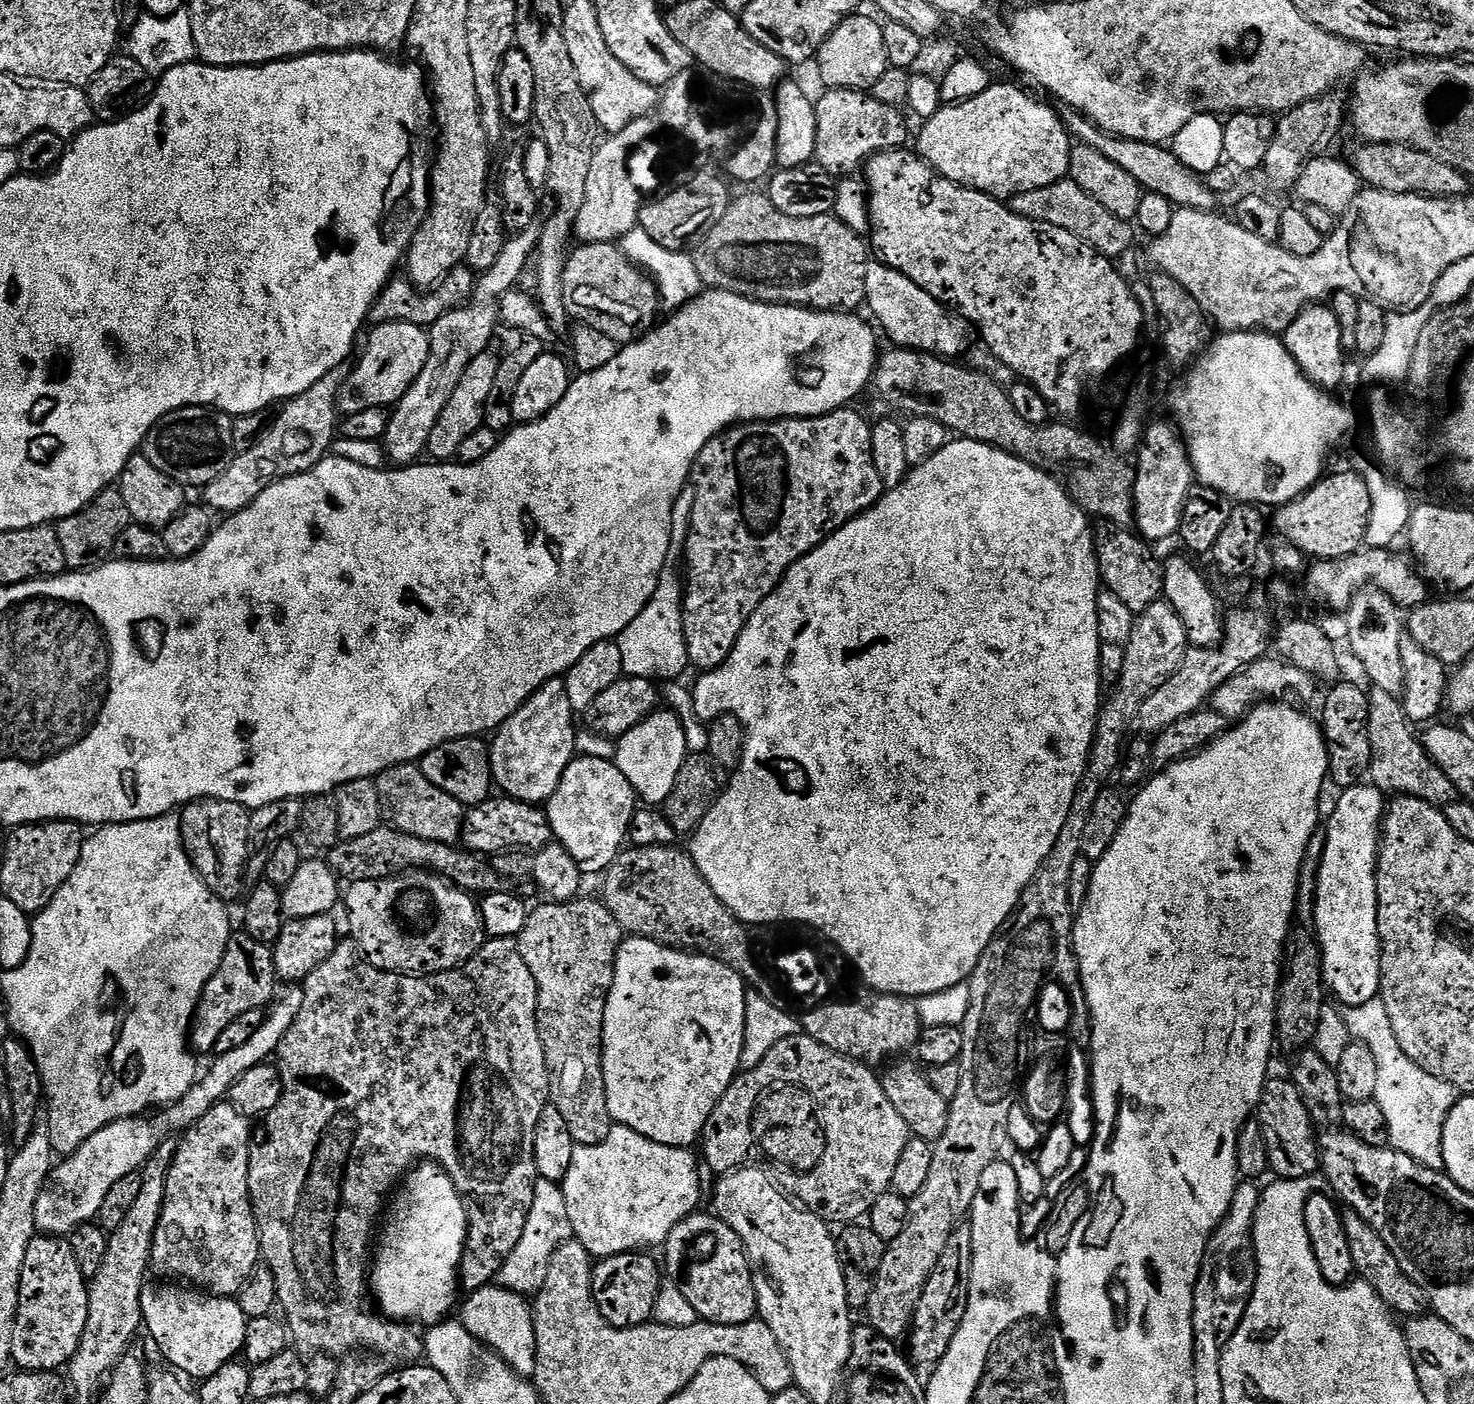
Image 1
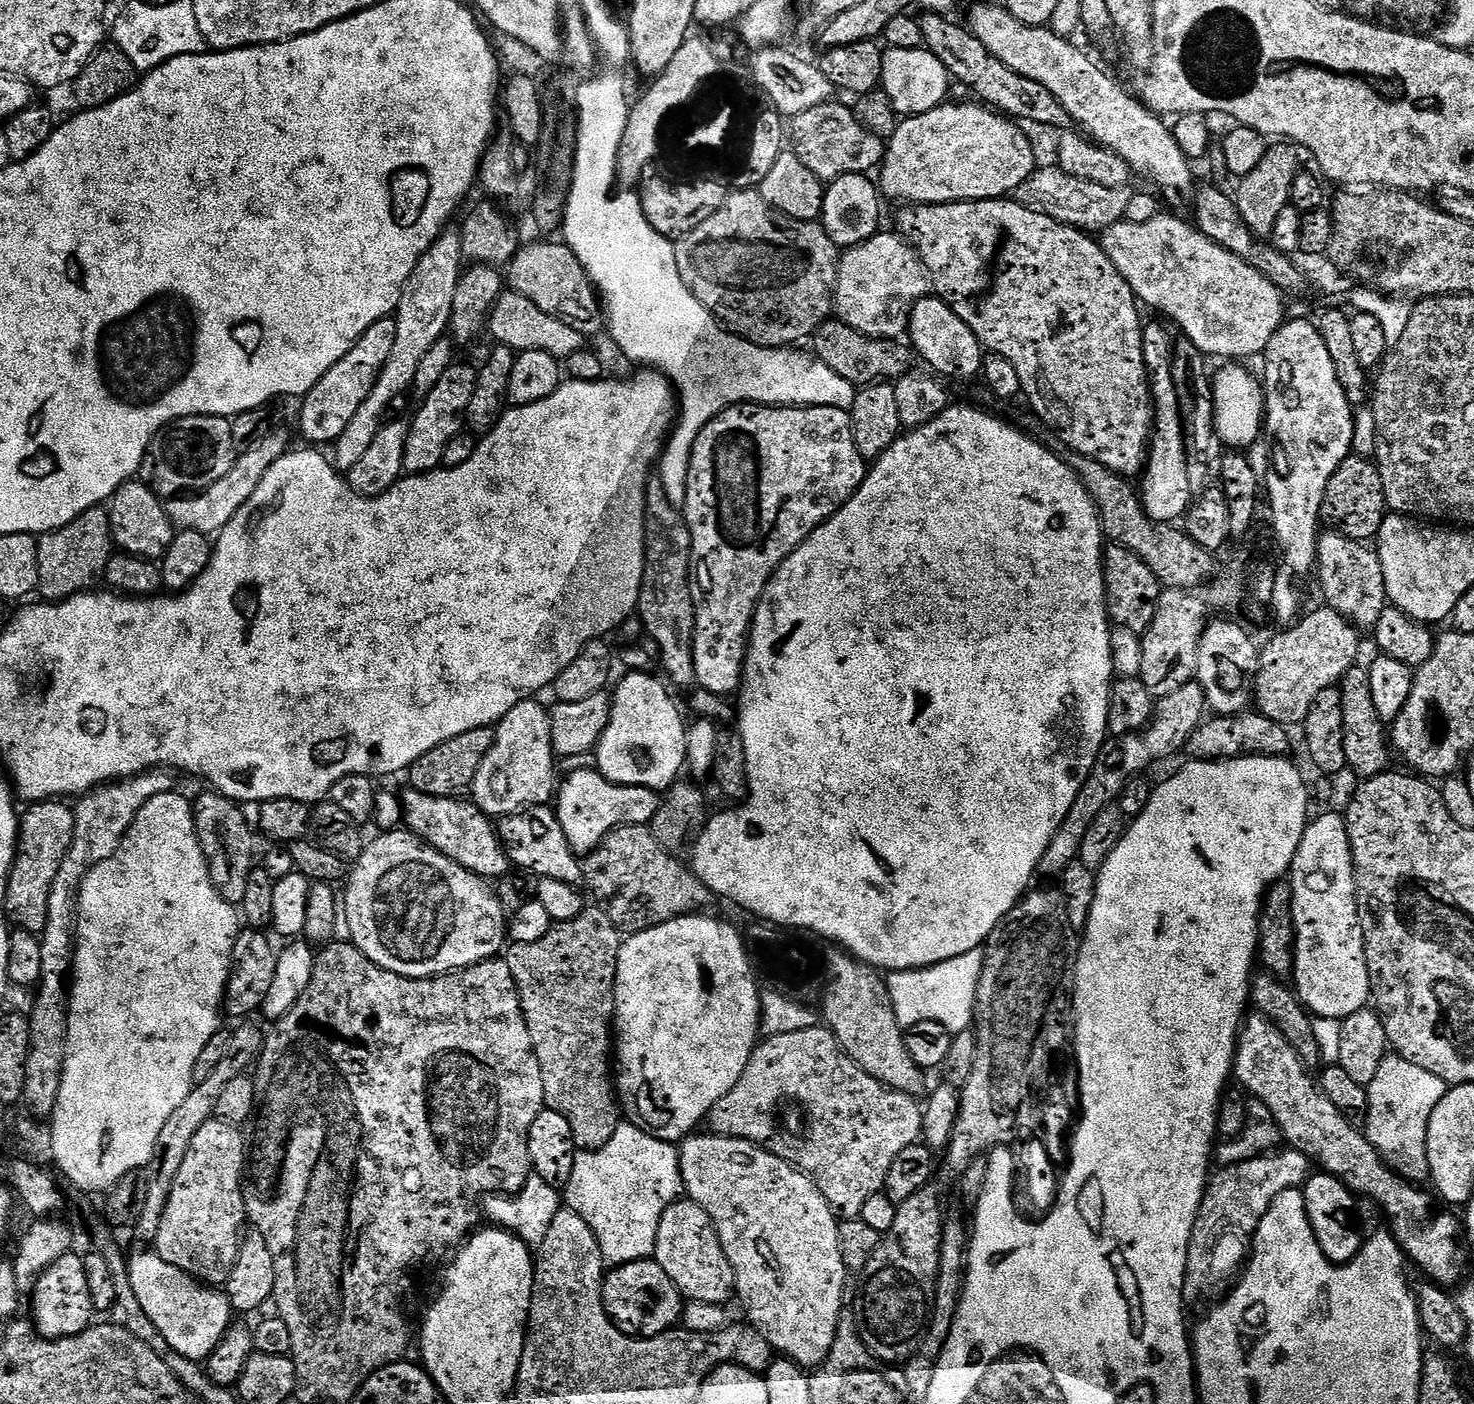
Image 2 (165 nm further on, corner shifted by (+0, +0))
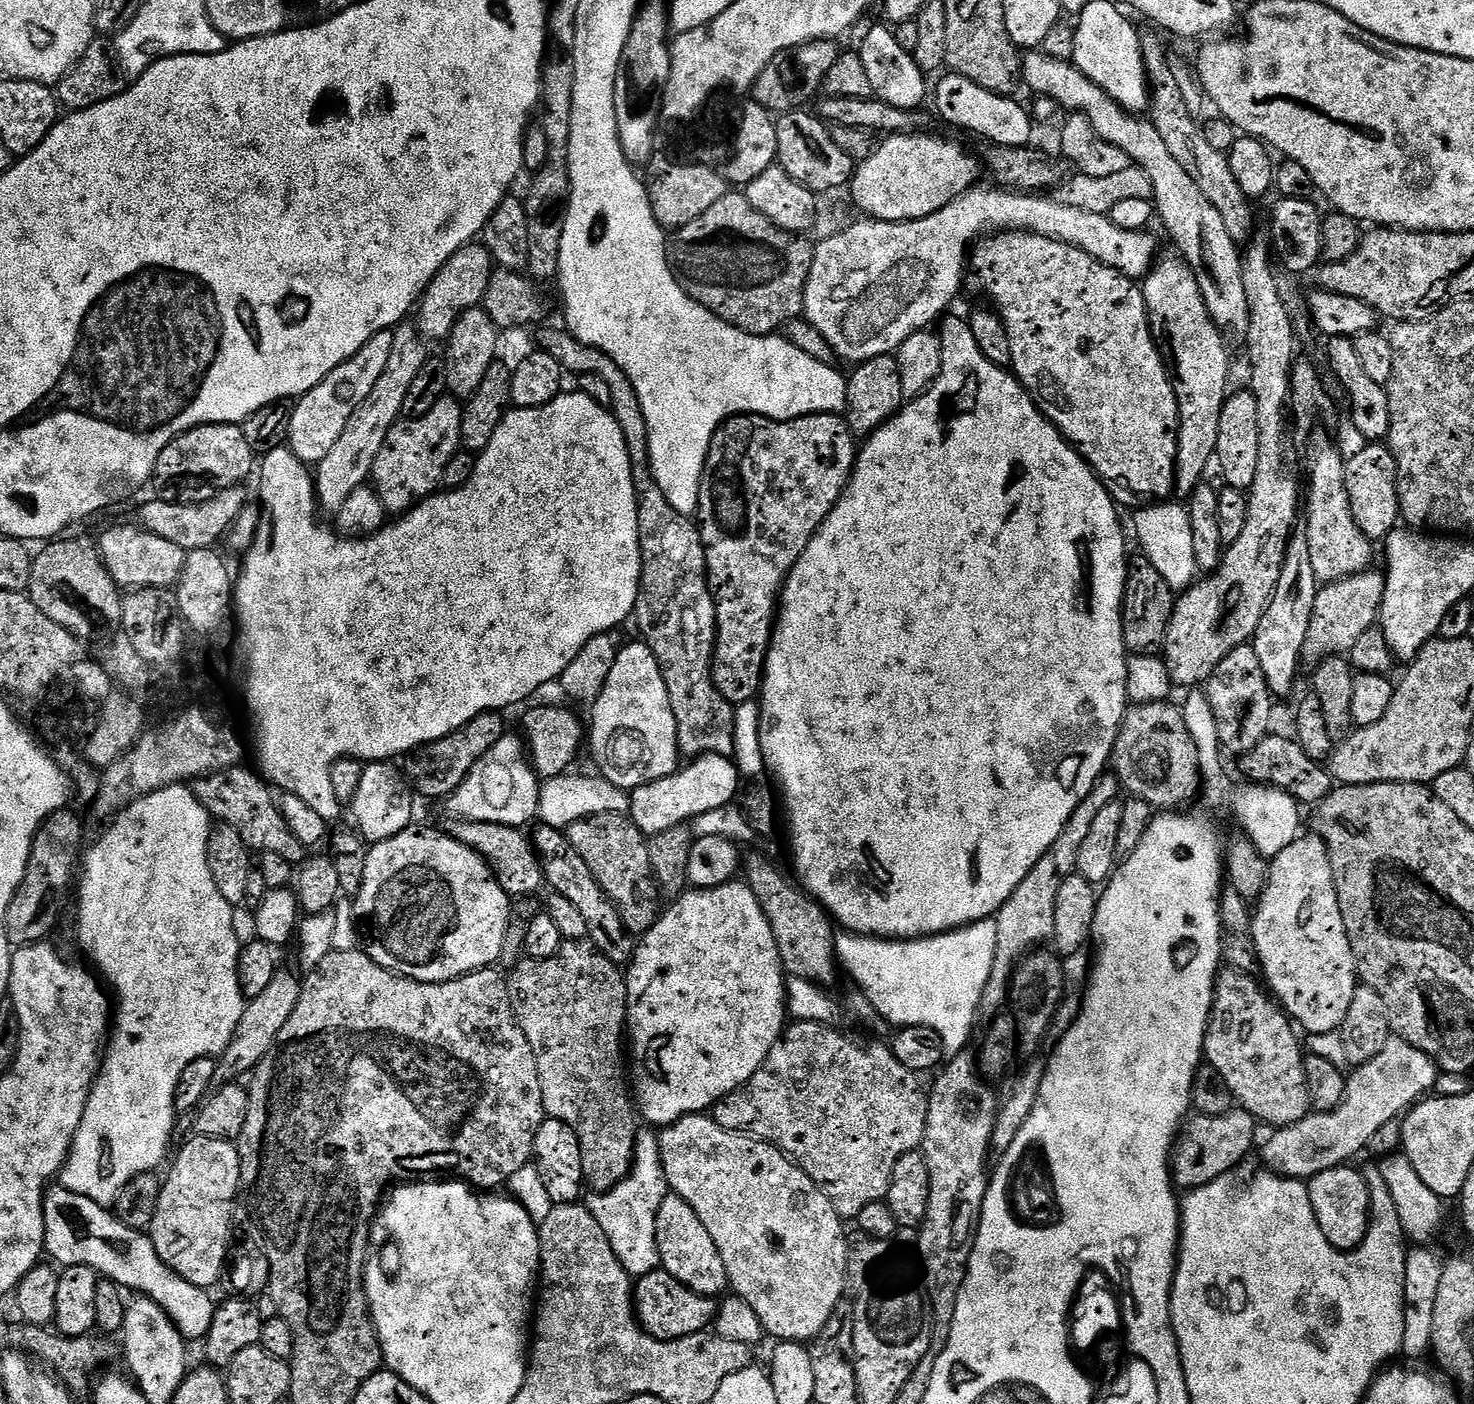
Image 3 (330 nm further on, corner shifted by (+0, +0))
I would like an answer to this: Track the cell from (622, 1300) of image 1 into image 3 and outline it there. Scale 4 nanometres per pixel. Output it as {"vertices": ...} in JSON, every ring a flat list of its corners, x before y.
{"vertices":[[663,1270,641,1276,634,1284,634,1315,655,1340,681,1340,705,1331,715,1321,717,1307,713,1297,699,1296]]}

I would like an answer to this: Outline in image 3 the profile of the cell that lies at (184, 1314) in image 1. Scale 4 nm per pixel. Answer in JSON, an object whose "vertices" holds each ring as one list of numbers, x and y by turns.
{"vertices":[[59,1182,44,1192,44,1250,49,1257,53,1256,51,1259,57,1265,64,1268,90,1266,103,1279,119,1284,121,1289,150,1297,172,1320,185,1341,200,1342,207,1336,216,1313,216,1304,208,1297,211,1295,171,1272,166,1262,158,1258,151,1235,126,1226,115,1211,66,1190]]}

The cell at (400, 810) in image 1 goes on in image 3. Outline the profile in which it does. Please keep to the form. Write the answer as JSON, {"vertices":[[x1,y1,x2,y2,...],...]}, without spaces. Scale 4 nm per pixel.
{"vertices":[[455,818,447,821,446,831,458,842,470,846,480,857,488,863,492,875,501,884,509,897,537,895,545,887,544,871,540,869,540,860,536,856,536,849,527,835,519,828,511,828,505,824,494,822,474,822,473,820,458,820]]}

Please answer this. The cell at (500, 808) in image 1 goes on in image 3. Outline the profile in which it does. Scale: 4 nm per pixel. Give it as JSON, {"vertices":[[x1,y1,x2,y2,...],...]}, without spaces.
{"vertices":[[541,823,536,833,531,833,530,839,536,849,536,856,540,860,540,869,544,871,547,887,555,895,570,898,575,908,586,918,586,926,592,943,596,944,615,964,627,966,632,963,632,955,636,953,637,941,626,934,624,920,620,916,620,909,612,903,609,896,602,890,602,886,592,876,590,866,582,862,578,850,568,841,567,835,561,829,552,828]]}

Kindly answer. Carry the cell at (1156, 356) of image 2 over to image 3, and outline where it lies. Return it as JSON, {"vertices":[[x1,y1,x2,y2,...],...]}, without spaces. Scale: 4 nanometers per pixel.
{"vertices":[[1161,259,1152,271,1143,277,1142,291,1148,307,1148,324,1152,328,1152,336,1160,345,1160,355,1164,357,1170,369,1170,375,1173,379,1172,385,1178,398,1180,441,1176,451,1176,486,1174,492,1177,497,1188,498,1205,479,1204,471,1207,470,1208,463,1213,463,1216,455,1218,426,1222,418,1224,401,1230,395,1230,387,1228,388,1229,345,1226,343,1226,337,1220,333,1218,326,1210,318,1210,310,1204,301,1200,284,1196,281,1196,273,1183,259,1175,259]]}

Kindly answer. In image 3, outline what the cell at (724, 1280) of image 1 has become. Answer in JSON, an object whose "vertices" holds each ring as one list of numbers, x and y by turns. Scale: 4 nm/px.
{"vertices":[[670,1194,658,1206,656,1219,656,1241,663,1271,668,1272,682,1286,686,1286,699,1296,720,1298,729,1291,726,1262,722,1262,722,1254,718,1254,718,1246,714,1246,714,1238,706,1226,702,1226,702,1218,694,1214,694,1210,681,1196]]}

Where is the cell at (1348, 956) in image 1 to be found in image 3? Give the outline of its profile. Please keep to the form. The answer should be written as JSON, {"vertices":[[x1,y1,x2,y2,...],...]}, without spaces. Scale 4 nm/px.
{"vertices":[[1301,834,1271,861,1264,892,1255,901,1251,913,1250,944,1256,947,1256,956,1264,967,1263,979,1266,984,1268,979,1267,987,1271,995,1301,1029,1305,1028,1305,1033,1317,1036,1339,1029,1340,1023,1346,1018,1346,1010,1350,1010,1350,1002,1354,1002,1358,973,1354,950,1346,934,1338,902,1330,854,1321,836]]}

